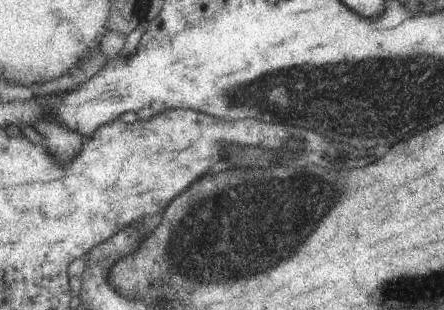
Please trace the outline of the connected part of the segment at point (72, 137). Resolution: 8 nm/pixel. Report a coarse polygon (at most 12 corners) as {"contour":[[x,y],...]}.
{"contour":[[56,120],[38,122],[36,132],[56,160],[70,160],[82,136]]}

